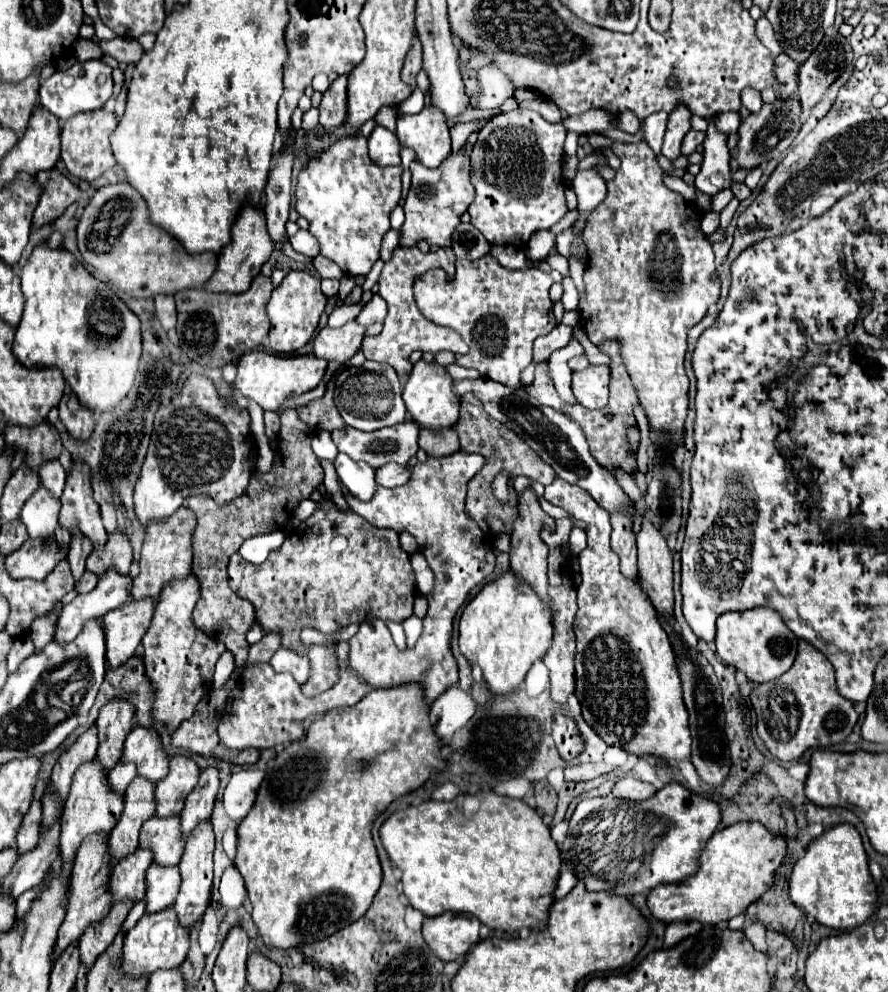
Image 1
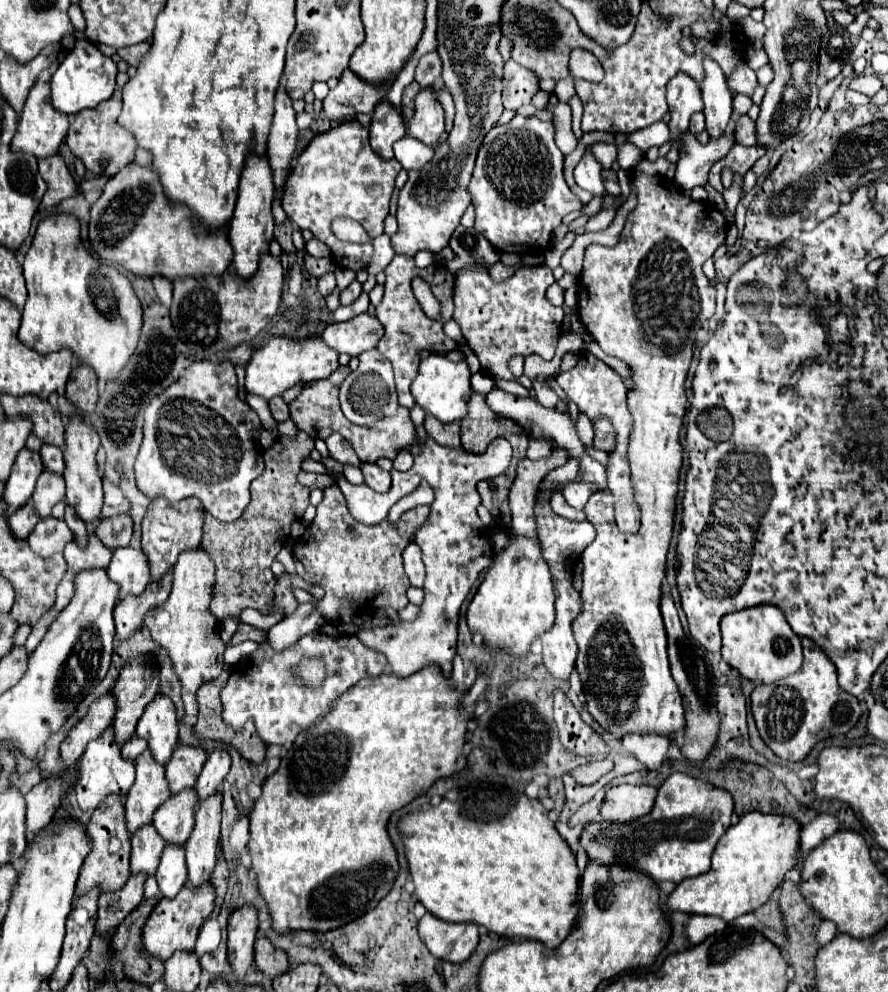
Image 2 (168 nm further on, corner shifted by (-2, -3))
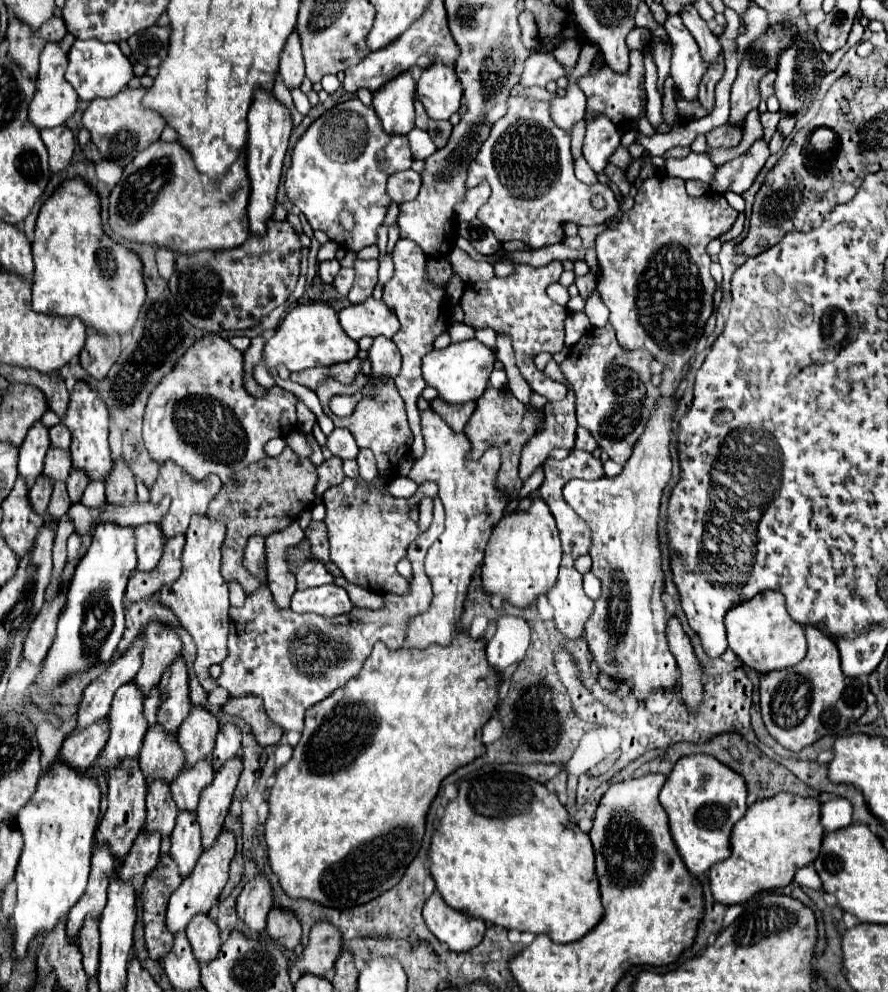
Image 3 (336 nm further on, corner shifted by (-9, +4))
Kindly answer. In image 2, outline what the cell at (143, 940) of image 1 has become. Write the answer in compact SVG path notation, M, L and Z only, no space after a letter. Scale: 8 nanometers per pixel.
M211 881L201 885L201 889L197 889L197 893L193 893L193 889L189 889L189 883L185 883L183 889L177 893L177 897L161 899L159 905L153 909L151 917L147 919L147 923L143 927L143 947L145 947L145 951L149 955L165 961L177 949L193 949L195 939L199 935L199 927L211 915L213 907L215 907L215 891L213 891Z

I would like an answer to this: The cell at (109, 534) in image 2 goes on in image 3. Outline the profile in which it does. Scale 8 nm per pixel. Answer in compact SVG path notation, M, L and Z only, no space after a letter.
M122 458L114 464L112 476L108 476L106 500L108 504L118 504L118 506L128 506L136 502L136 480L128 470L128 466L122 462Z

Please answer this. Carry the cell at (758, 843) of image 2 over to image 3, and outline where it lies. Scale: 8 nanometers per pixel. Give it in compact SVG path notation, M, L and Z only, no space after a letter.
M778 794L776 798L754 802L752 806L748 806L746 816L736 822L730 834L730 850L732 850L730 858L708 870L708 880L714 900L724 906L744 904L746 900L750 900L760 892L788 886L796 870L806 864L812 864L814 858L818 856L822 834L824 830L820 830L820 804L814 798L796 798L792 794Z

